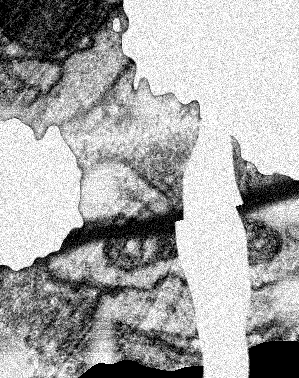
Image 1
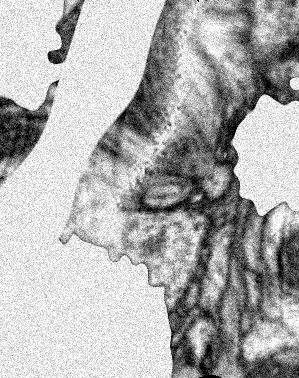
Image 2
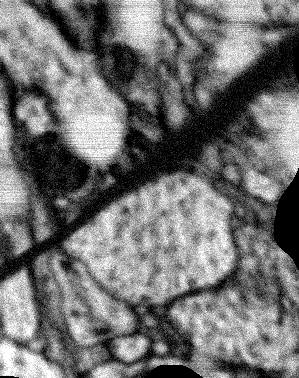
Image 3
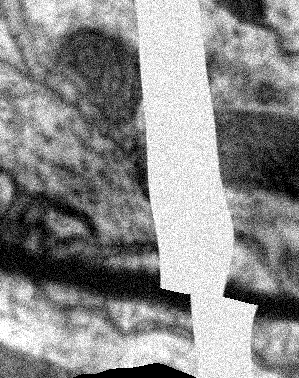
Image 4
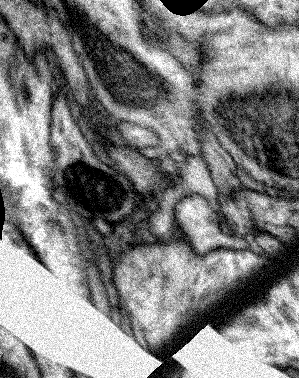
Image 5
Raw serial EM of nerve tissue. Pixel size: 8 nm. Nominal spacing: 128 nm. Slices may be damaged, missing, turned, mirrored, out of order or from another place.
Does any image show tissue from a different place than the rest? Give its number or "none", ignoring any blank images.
1

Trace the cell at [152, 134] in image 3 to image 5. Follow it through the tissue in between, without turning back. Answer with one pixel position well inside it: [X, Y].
[139, 137]

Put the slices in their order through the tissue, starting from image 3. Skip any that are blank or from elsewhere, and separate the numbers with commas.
3, 5, 2, 4

